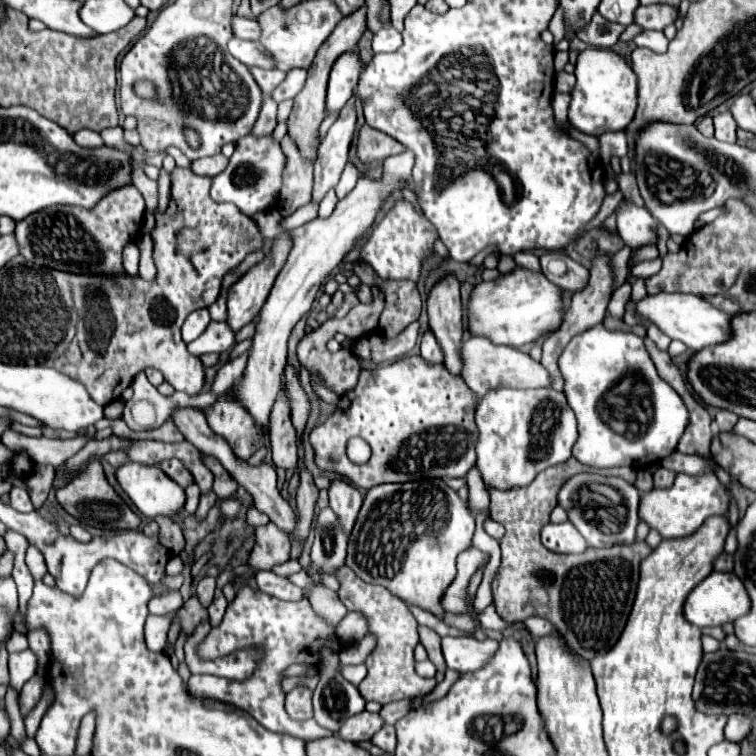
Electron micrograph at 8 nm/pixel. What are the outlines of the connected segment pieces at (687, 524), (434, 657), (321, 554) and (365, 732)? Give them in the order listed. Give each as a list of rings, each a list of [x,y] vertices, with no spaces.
[[[703,472],[697,476],[677,474],[673,486],[653,488],[651,492],[641,496],[639,518],[651,530],[657,530],[663,538],[683,538],[683,536],[697,532],[699,526],[709,516],[727,514],[727,510],[729,510],[729,494],[713,472]]]
[[[419,626],[419,640],[429,654],[429,660],[437,666],[437,670],[445,672],[447,666],[445,666],[445,660],[443,660],[443,654],[441,654],[441,638],[431,628]]]
[[[331,508],[319,510],[315,524],[313,524],[313,550],[311,550],[311,566],[307,568],[307,574],[321,582],[317,568],[325,570],[327,574],[333,574],[335,568],[345,564],[347,556],[347,534],[341,530],[341,524],[337,522],[337,514],[333,514]]]
[[[359,712],[357,716],[351,716],[339,730],[339,736],[349,742],[359,742],[359,740],[371,740],[377,730],[383,726],[383,718],[379,714],[371,712]]]

